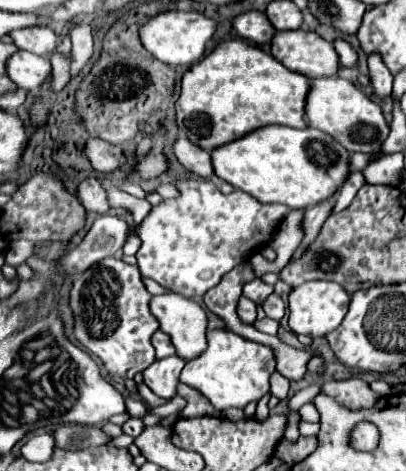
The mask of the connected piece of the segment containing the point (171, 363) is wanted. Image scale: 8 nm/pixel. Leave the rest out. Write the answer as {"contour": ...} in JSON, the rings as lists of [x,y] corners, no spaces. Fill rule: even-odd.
{"contour":[[[177,356],[155,360],[143,372],[143,380],[159,398],[169,400],[169,398],[173,398],[177,394],[179,374],[181,374],[183,366],[185,366],[185,360],[177,358]]]}

